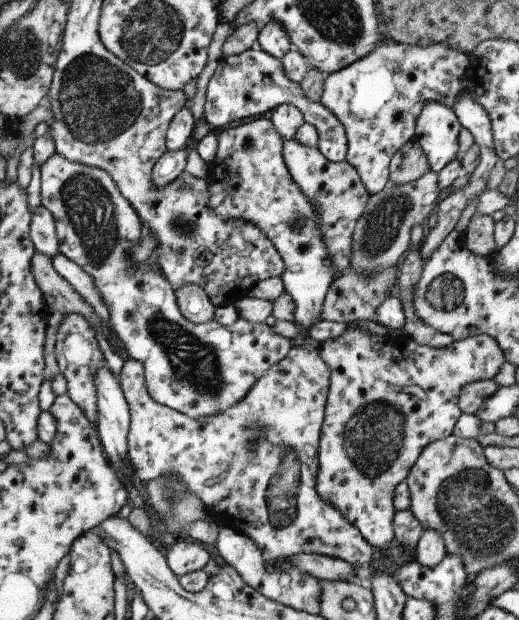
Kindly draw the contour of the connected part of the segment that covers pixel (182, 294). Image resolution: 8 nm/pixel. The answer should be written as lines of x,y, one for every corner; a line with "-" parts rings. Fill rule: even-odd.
183,284
174,295
179,312
189,322
201,324
212,319
214,306
197,284

